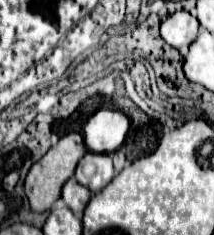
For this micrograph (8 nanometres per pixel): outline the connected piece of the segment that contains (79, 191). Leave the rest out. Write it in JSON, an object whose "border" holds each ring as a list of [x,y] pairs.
{"border":[[[73,177],[63,185],[63,193],[61,193],[63,201],[69,205],[69,209],[81,219],[83,211],[91,199],[91,191],[85,189],[81,183],[77,183]]]}

